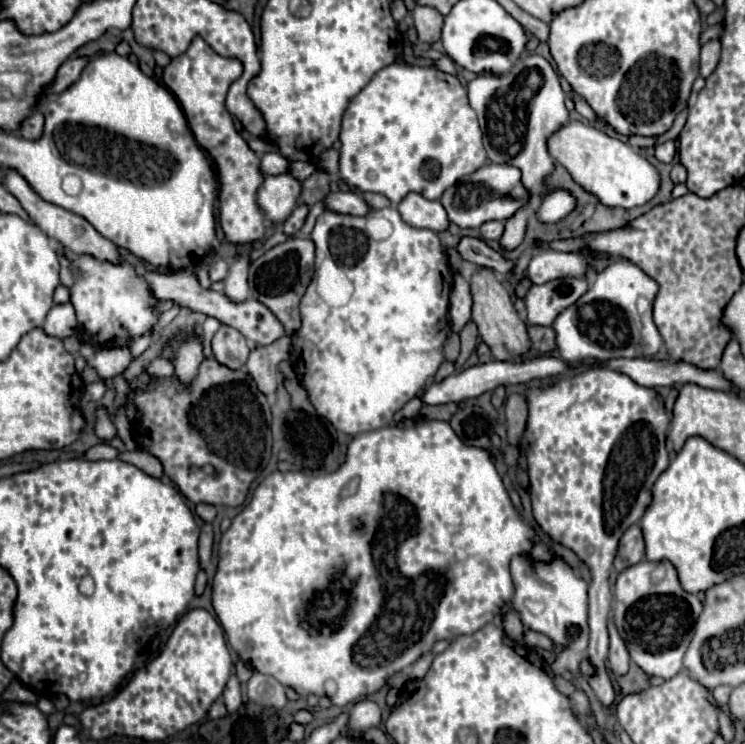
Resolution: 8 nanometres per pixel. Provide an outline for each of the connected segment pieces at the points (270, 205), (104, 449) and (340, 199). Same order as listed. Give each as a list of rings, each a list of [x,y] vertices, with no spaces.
[[[290,173],[266,177],[258,189],[258,207],[264,211],[266,219],[272,223],[284,223],[294,211],[300,197],[300,181]]]
[[[108,443],[94,445],[84,453],[84,459],[88,459],[88,461],[102,461],[102,459],[116,459],[116,457],[118,457],[118,451],[114,447],[110,447]]]
[[[336,191],[328,193],[324,197],[324,207],[334,213],[346,213],[346,215],[366,215],[368,205],[366,201],[354,193],[354,191]]]

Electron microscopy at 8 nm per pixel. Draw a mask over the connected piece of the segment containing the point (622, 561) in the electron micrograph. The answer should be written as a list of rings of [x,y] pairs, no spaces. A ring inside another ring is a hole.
[[[630,525],[618,545],[618,553],[614,557],[614,569],[626,569],[628,565],[636,565],[636,561],[644,559],[644,539],[640,525]]]

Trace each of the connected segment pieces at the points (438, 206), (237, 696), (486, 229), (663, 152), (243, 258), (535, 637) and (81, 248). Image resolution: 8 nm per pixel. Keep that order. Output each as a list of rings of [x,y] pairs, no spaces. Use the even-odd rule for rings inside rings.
[[[408,193],[400,205],[398,211],[402,219],[416,227],[416,229],[432,229],[432,231],[446,231],[450,221],[440,201],[424,199],[420,193]]]
[[[232,675],[230,679],[228,679],[228,685],[226,685],[226,689],[224,689],[224,703],[226,703],[226,707],[228,707],[228,711],[232,713],[232,711],[236,711],[240,705],[242,705],[242,693],[240,693],[240,681],[238,681],[238,677],[236,675]]]
[[[488,221],[480,227],[480,233],[482,233],[482,239],[488,239],[488,241],[498,241],[504,233],[504,223],[502,221]]]
[[[666,141],[662,145],[656,145],[654,151],[656,151],[656,159],[658,161],[670,163],[674,159],[674,155],[676,155],[676,145],[674,145],[674,141]]]
[[[242,253],[234,257],[228,269],[228,277],[224,279],[224,293],[232,301],[244,301],[248,297],[248,265],[250,265],[250,255]]]
[[[526,631],[522,645],[532,647],[532,649],[534,649],[534,647],[540,647],[540,649],[546,649],[546,651],[552,651],[552,649],[554,649],[554,643],[552,643],[546,635],[534,633],[534,631]]]
[[[6,169],[2,183],[4,183],[4,187],[20,201],[20,205],[26,209],[26,213],[30,215],[30,219],[32,219],[50,239],[56,239],[56,241],[62,243],[68,251],[72,251],[72,253],[76,253],[76,255],[88,253],[88,255],[92,255],[92,257],[96,257],[96,259],[112,261],[112,263],[120,263],[120,261],[122,261],[122,257],[120,257],[120,253],[118,253],[118,247],[116,247],[112,241],[108,241],[106,237],[102,237],[84,217],[80,217],[80,215],[76,215],[76,213],[72,213],[72,211],[68,211],[68,209],[64,209],[64,207],[58,207],[58,205],[54,205],[54,203],[44,201],[44,199],[28,185],[28,181],[26,181],[16,169]]]

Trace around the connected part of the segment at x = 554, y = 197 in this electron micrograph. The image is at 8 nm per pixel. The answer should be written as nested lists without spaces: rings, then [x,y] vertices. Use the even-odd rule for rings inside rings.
[[[552,189],[540,197],[540,205],[536,207],[536,217],[542,223],[560,223],[576,209],[576,197],[568,189]]]

